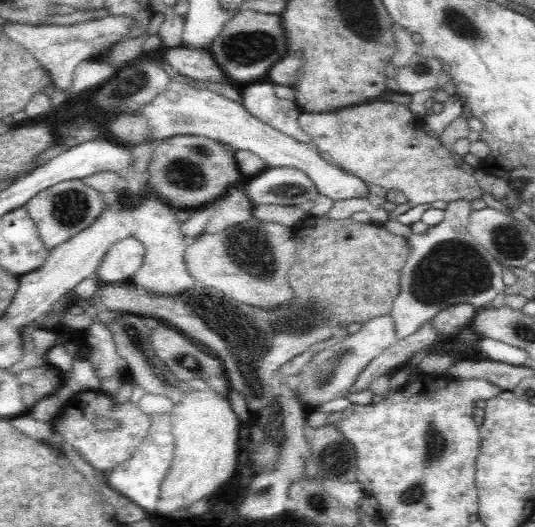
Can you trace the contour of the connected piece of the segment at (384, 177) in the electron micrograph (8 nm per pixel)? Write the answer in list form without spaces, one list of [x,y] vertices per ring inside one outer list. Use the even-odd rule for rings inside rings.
[[[371,100],[361,102],[341,109],[331,110],[325,113],[301,112],[298,117],[299,126],[309,135],[312,146],[328,160],[362,180],[374,183],[385,189],[397,189],[405,194],[408,203],[413,206],[433,201],[473,201],[483,195],[483,190],[477,184],[474,175],[470,175],[457,167],[455,159],[449,148],[443,144],[440,138],[431,137],[423,129],[424,116],[411,112],[407,104],[397,102]]]

